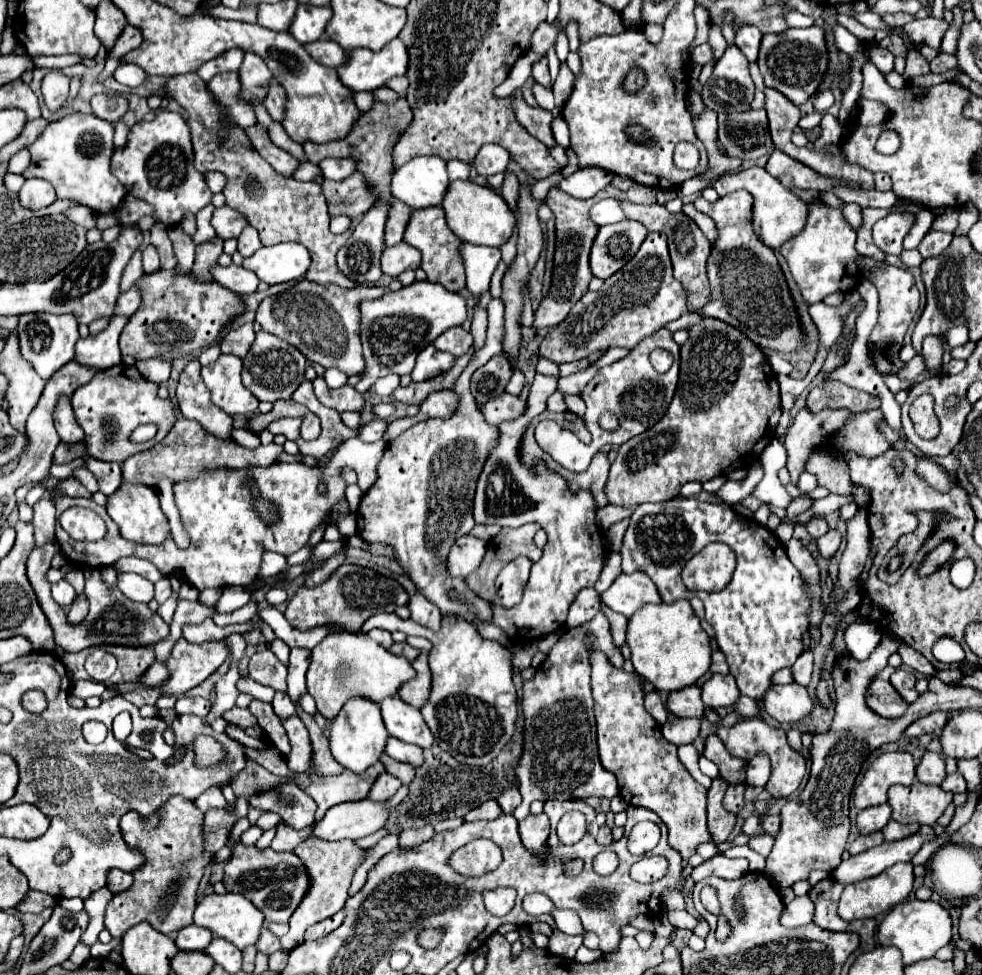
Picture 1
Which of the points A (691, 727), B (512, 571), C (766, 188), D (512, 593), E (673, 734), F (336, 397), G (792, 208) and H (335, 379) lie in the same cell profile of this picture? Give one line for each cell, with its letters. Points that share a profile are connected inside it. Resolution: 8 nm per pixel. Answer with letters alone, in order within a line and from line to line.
A E
B D
C G
F
H

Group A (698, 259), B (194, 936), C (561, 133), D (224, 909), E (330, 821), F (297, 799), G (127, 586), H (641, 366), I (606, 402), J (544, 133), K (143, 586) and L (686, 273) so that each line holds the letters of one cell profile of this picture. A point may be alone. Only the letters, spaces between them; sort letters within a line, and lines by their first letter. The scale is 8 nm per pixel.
A L
B
C
D
E
F
G K
H I
J

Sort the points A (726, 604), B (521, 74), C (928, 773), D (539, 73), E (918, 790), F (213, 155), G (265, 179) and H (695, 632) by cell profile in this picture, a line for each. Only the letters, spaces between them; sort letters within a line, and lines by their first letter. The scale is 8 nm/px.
A
B
C
D
E
F G
H

